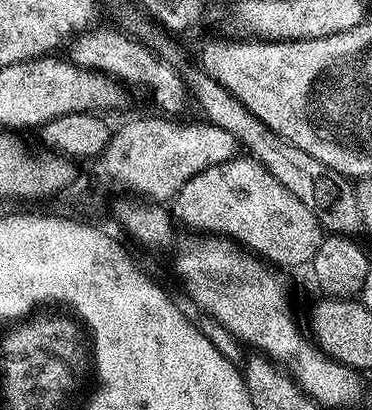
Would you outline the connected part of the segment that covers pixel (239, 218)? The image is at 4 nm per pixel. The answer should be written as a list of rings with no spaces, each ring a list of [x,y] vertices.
[[[234,157],[196,173],[175,196],[175,202],[172,204],[174,207],[171,207],[172,214],[176,218],[178,215],[187,226],[198,227],[201,230],[198,232],[212,233],[214,236],[232,239],[233,242],[244,245],[254,255],[278,268],[312,264],[323,238],[321,224],[313,216],[311,209],[285,189],[262,163],[252,157],[244,158]]]

